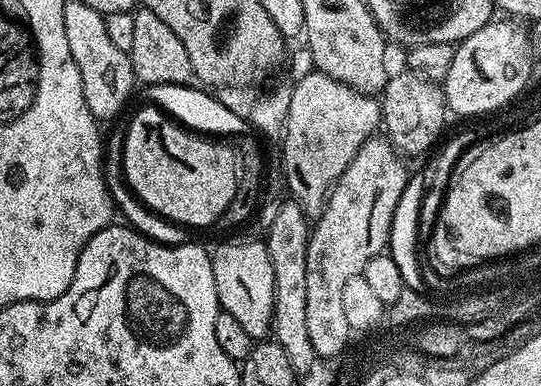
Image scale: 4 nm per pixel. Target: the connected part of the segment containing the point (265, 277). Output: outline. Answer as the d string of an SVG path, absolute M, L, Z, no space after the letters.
M265 241L226 242L223 246L213 247L212 272L216 276L216 296L219 307L232 312L232 316L236 316L238 323L248 331L248 336L252 336L255 340L265 339L271 333L274 321L274 273Z

